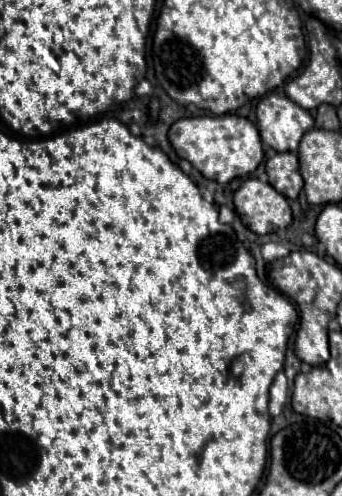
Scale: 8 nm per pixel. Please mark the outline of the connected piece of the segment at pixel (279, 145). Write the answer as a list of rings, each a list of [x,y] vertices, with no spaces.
[[[279,93],[265,95],[255,111],[261,141],[275,151],[295,153],[301,137],[313,129],[313,117],[289,97]]]

